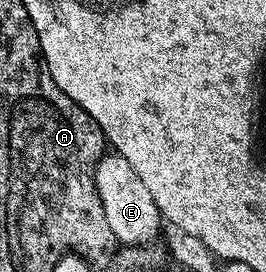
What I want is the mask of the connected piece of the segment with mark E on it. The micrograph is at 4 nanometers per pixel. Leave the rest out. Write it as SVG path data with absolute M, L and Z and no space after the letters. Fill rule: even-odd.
M106 154L97 163L97 173L93 175L93 183L103 206L103 214L107 214L107 226L111 226L114 241L122 240L125 244L145 244L148 240L158 239L163 228L163 217L155 206L155 198L151 198L151 190L143 186L143 178L135 174L131 162L116 154Z

